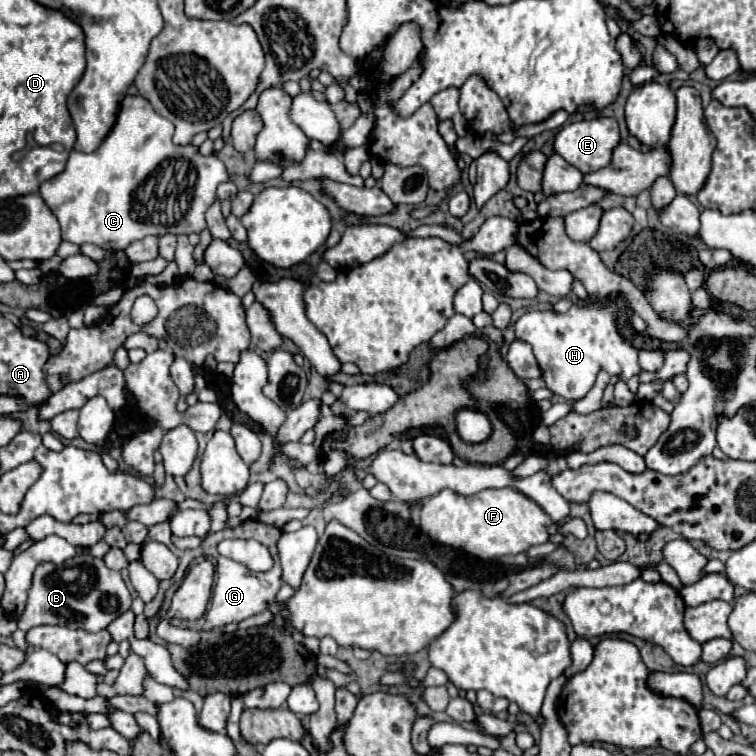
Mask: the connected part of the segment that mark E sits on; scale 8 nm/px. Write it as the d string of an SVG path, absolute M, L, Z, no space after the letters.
M592 118L592 120L578 120L572 124L566 124L556 140L554 140L554 152L560 154L566 162L576 166L582 174L592 174L600 168L610 166L612 162L612 150L620 144L620 128L614 118Z

